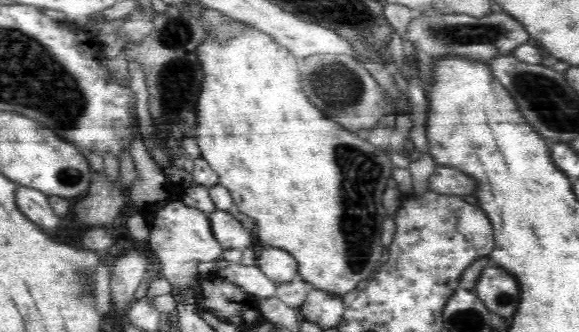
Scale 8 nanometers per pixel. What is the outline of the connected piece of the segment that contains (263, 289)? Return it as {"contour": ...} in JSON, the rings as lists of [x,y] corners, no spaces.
{"contour":[[[240,261],[230,262],[228,267],[222,269],[222,275],[259,298],[271,298],[276,295],[276,283],[268,279],[256,264],[246,266]]]}

